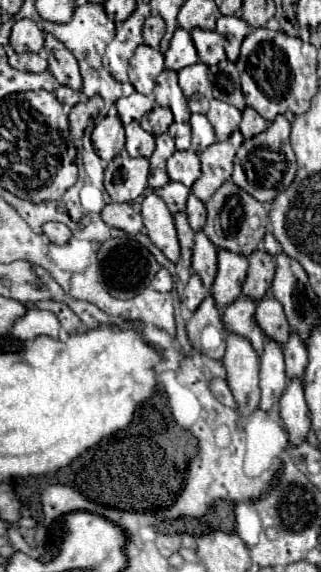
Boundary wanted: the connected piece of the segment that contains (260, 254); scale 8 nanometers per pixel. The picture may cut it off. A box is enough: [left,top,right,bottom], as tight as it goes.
[243,251,275,301]

